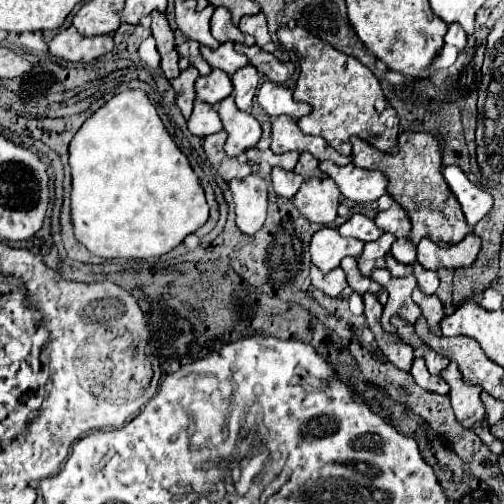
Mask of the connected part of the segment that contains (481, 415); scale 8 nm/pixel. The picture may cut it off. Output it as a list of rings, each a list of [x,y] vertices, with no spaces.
[[[453,361],[441,373],[441,377],[451,387],[449,397],[451,397],[451,405],[453,405],[457,421],[463,427],[475,427],[475,425],[479,425],[485,419],[485,407],[483,407],[483,403],[479,399],[479,395],[481,395],[483,389],[479,389],[479,385],[465,383],[463,375],[461,375],[461,371],[457,367],[457,363],[453,363]]]

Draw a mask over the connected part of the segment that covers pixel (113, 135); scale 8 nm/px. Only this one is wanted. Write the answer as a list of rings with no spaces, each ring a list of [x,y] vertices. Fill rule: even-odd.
[[[141,89],[115,95],[83,123],[69,145],[69,165],[73,177],[71,215],[75,237],[97,257],[147,259],[165,255],[209,219],[209,205],[199,177],[169,137],[153,103]]]

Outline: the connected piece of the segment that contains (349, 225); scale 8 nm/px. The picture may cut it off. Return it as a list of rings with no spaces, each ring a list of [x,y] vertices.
[[[353,215],[339,227],[339,233],[343,237],[355,237],[361,241],[377,241],[383,235],[383,231],[375,225],[375,221],[365,215]]]

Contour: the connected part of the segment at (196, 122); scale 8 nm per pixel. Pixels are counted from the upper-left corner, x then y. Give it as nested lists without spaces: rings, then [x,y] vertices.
[[[195,101],[195,109],[193,109],[193,115],[187,121],[187,125],[189,125],[189,131],[197,137],[207,137],[207,135],[219,133],[223,129],[217,109],[203,101]]]

